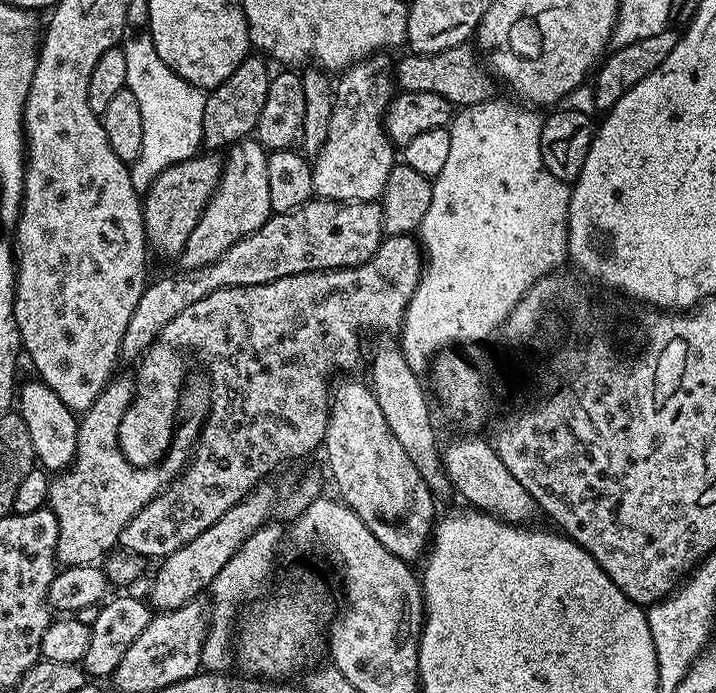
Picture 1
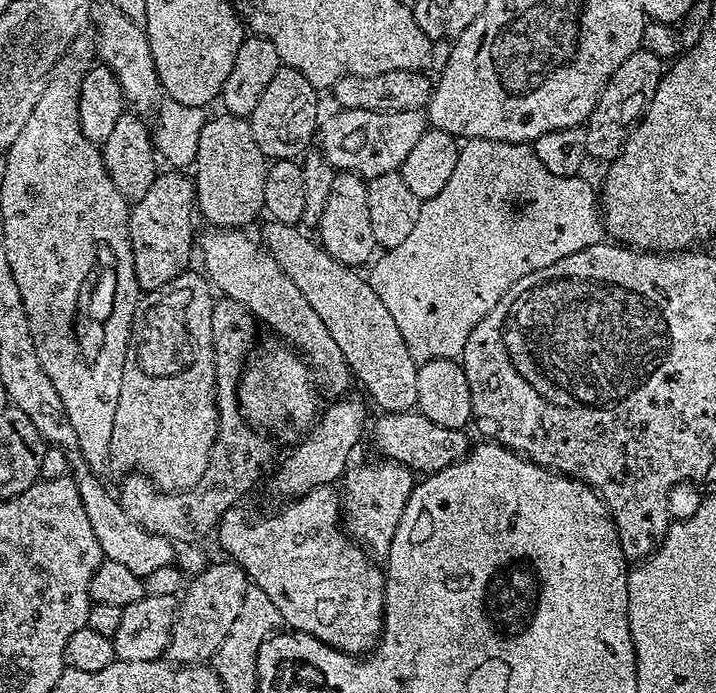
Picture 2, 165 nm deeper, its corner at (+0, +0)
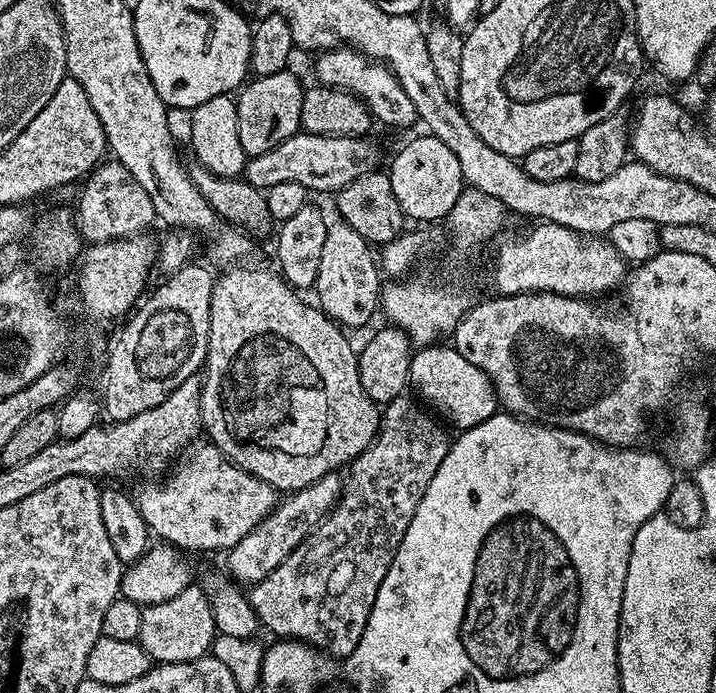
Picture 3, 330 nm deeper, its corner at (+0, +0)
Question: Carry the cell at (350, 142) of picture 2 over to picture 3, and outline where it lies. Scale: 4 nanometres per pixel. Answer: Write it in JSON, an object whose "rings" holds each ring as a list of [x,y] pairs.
{"rings":[[[306,131],[286,138],[274,150],[266,150],[266,154],[251,157],[245,163],[243,179],[250,186],[267,190],[270,186],[278,186],[278,182],[298,182],[309,193],[329,192],[335,194],[354,178],[373,171],[380,160],[380,148],[372,138],[363,136],[319,136]]]}

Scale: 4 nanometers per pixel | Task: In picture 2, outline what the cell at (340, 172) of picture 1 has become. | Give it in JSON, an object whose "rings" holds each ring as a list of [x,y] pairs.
{"rings":[[[337,171],[318,227],[318,240],[322,247],[335,260],[355,269],[359,269],[360,264],[367,265],[378,248],[374,234],[370,230],[370,206],[366,206],[367,193],[365,177],[356,176],[353,172]]]}

